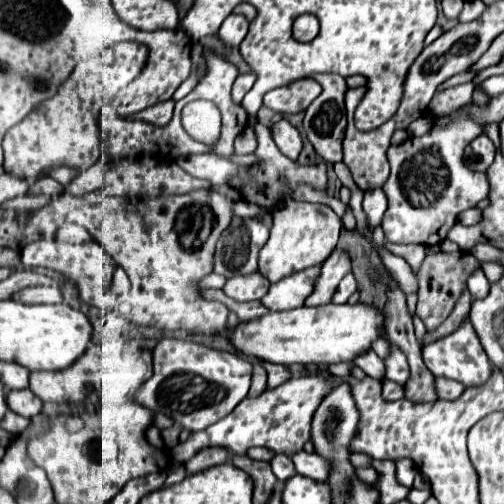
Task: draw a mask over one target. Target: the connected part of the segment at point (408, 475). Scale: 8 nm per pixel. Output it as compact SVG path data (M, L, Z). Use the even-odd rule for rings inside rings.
M396 459L396 475L398 475L398 481L406 487L412 487L412 481L414 481L414 475L416 475L416 465L412 463L412 459Z

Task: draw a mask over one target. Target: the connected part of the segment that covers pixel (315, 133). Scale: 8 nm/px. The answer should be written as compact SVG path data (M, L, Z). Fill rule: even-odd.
M324 73L324 75L312 75L312 79L316 79L322 85L322 95L310 103L310 107L306 109L306 117L304 117L304 131L310 139L310 143L314 145L316 153L330 161L330 163L338 163L342 161L342 139L344 139L344 131L346 131L346 111L344 111L344 91L346 91L346 83L344 77L334 75L334 73Z

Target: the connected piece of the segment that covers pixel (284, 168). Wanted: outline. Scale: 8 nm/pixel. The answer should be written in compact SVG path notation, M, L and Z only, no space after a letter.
M256 123L254 131L258 135L256 155L262 159L262 163L250 167L250 171L248 171L250 173L250 181L240 189L240 193L244 195L244 199L248 203L254 203L254 205L270 211L274 205L278 205L278 201L282 199L284 189L288 185L292 185L292 183L308 183L308 185L312 185L316 189L326 189L326 165L324 163L318 163L314 167L302 167L296 161L290 161L286 155L280 153L280 149L274 145L272 133L270 133L270 129L266 125Z

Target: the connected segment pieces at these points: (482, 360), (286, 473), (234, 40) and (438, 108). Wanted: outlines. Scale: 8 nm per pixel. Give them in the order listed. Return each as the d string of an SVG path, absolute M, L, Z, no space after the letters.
M464 321L462 327L458 331L454 331L452 335L422 347L422 359L426 363L426 367L436 375L436 377L446 377L446 379L454 379L460 381L464 387L472 387L472 385L482 385L484 381L488 381L488 375L492 375L492 363L488 361L478 335L474 331L474 327L470 325L470 321Z
M276 455L272 459L272 471L274 471L274 475L278 477L280 483L286 483L290 477L296 475L294 463L292 463L292 459L288 455Z
M228 15L218 31L220 39L224 39L224 43L228 43L232 47L240 45L240 41L246 37L246 33L248 33L248 19L244 15Z
M464 83L464 85L442 89L430 101L428 111L432 115L436 115L436 117L438 115L448 115L448 113L464 107L466 103L470 103L472 101L472 91L474 91L474 85L472 83Z

